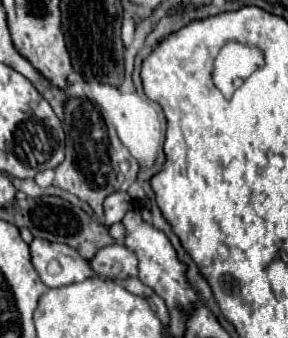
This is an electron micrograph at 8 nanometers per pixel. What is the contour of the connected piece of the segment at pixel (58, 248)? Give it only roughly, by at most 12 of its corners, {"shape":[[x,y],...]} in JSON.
{"shape":[[34,238],[30,256],[50,288],[96,276],[60,242]]}

